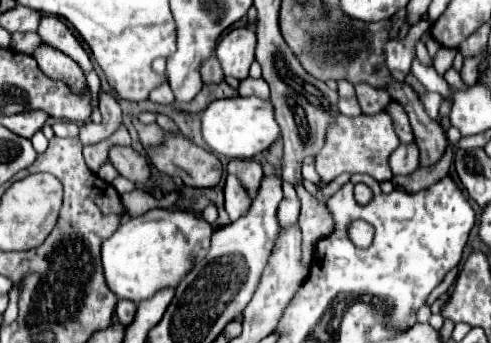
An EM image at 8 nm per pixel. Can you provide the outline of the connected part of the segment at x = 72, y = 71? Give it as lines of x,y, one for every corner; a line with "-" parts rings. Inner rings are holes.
39,44
33,50
33,58
37,60
39,68
47,76
53,76
55,80
61,80
61,82
69,84
75,92
79,92
87,86
85,84
85,74
77,66
77,62
69,60
63,52
57,52
55,48
49,48
47,44

